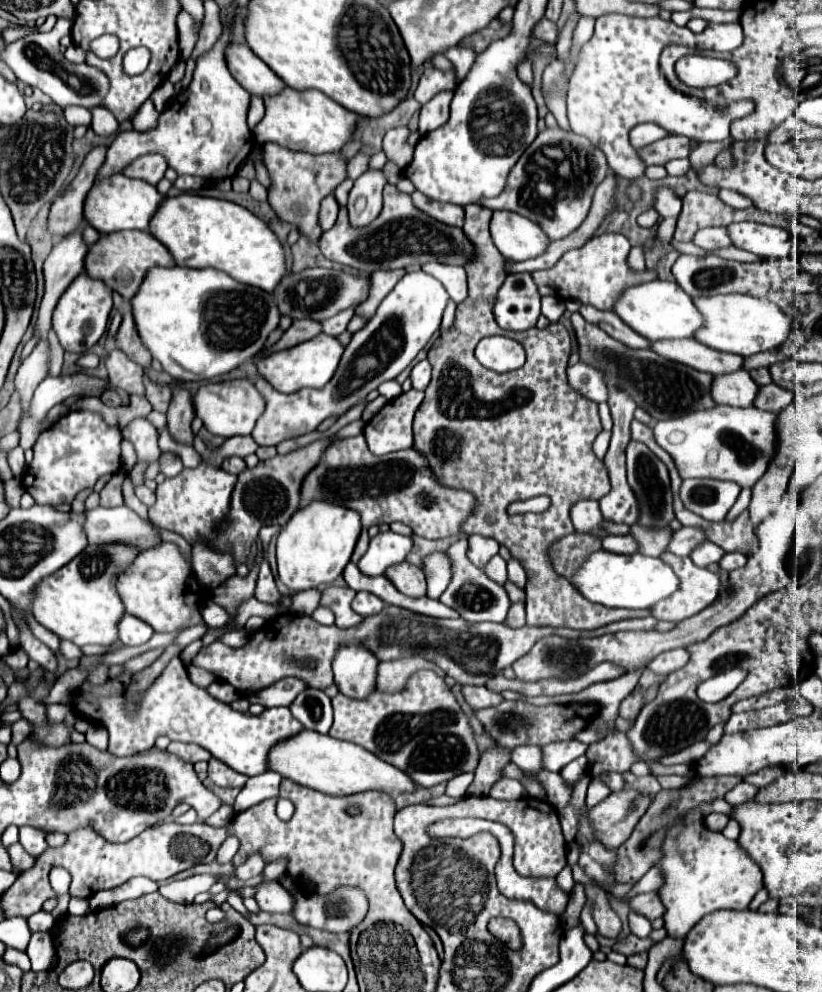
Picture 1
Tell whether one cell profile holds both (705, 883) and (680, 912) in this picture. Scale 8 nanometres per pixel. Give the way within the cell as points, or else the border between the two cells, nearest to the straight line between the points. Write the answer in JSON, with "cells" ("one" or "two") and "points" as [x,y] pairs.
{"cells":"one","points":[[682,909]]}

